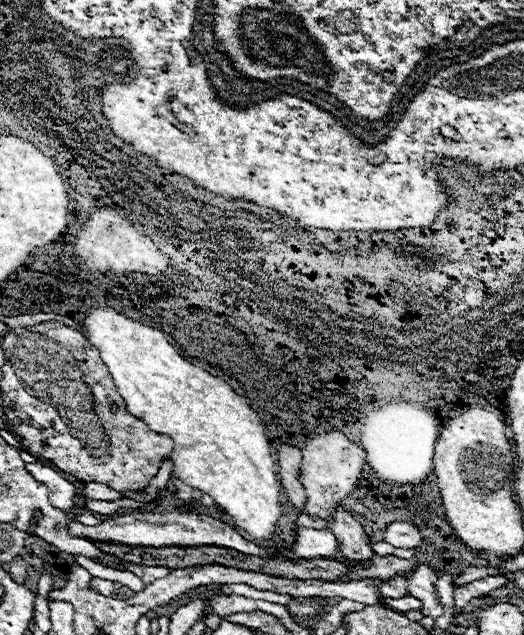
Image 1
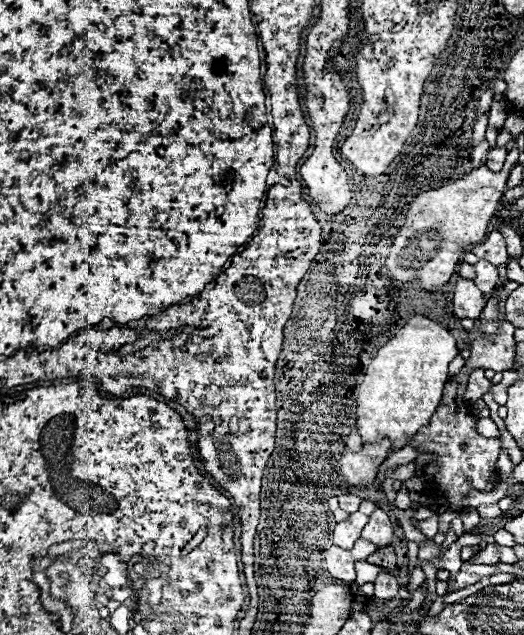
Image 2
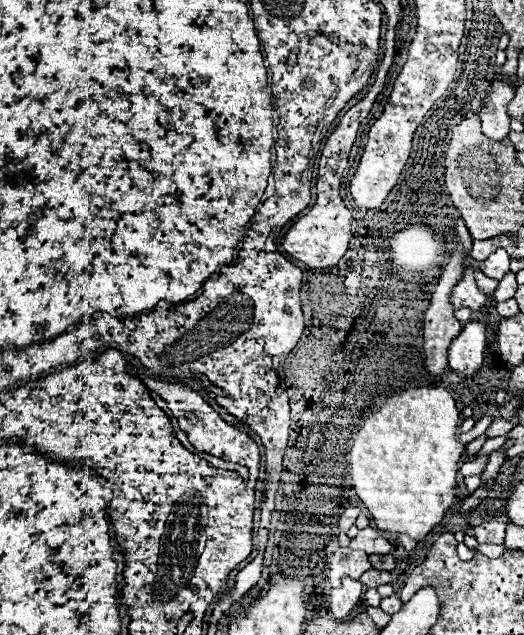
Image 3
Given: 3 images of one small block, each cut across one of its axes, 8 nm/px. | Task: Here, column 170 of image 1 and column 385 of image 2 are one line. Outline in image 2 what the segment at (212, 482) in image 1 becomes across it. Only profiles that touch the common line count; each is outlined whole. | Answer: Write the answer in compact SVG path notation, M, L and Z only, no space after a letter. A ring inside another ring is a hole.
M414 316L388 344L384 344L372 358L356 394L356 426L362 444L388 438L392 442L386 454L388 458L392 452L404 448L422 426L428 426L448 380L448 364L456 356L458 348L452 334L424 316Z

